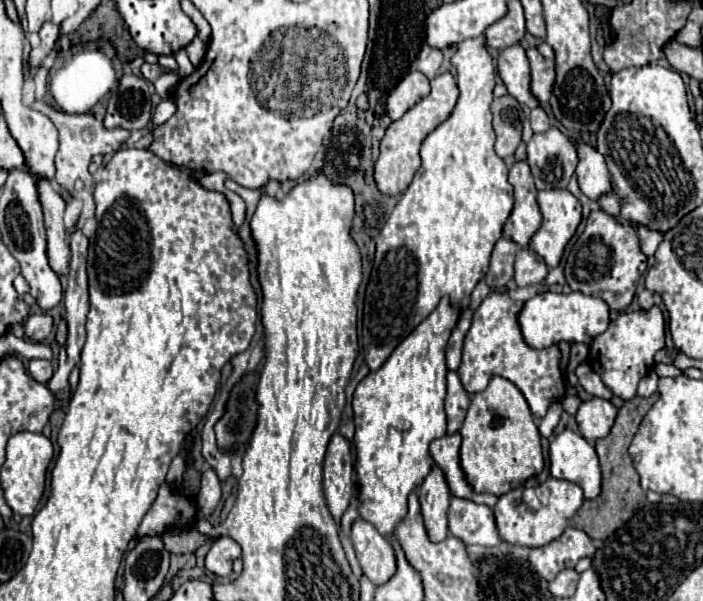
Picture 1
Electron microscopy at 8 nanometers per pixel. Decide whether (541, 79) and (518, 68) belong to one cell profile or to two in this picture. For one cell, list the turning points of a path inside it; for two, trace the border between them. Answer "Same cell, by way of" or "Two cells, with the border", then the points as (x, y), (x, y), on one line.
Two cells, with the border (526, 51), (531, 68), (532, 94), (534, 94), (534, 96), (540, 101), (540, 104), (543, 104), (544, 106)

